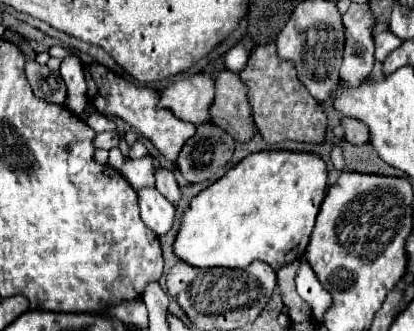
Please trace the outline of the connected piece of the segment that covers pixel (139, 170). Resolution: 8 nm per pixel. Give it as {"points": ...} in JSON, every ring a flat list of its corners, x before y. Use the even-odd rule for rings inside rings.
{"points":[[145,156,139,160,127,160,121,170,119,170,127,182,137,190,141,186,153,186,155,184,155,176,153,176,153,158]]}

